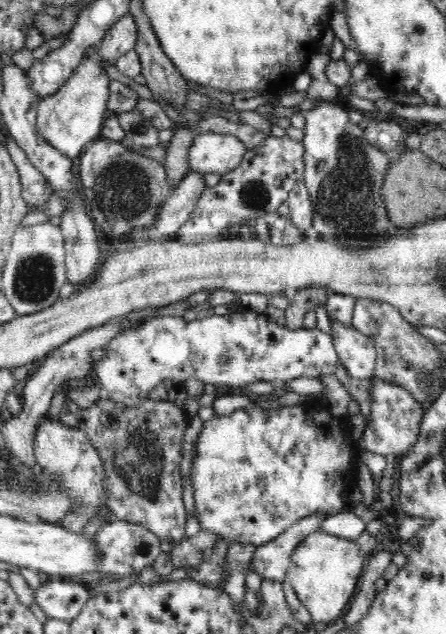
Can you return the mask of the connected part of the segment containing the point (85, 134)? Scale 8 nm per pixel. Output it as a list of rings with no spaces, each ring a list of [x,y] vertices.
[[[85,58],[71,77],[55,93],[44,97],[38,105],[36,130],[38,134],[63,155],[77,157],[83,147],[99,139],[109,97],[110,78],[97,60]]]

